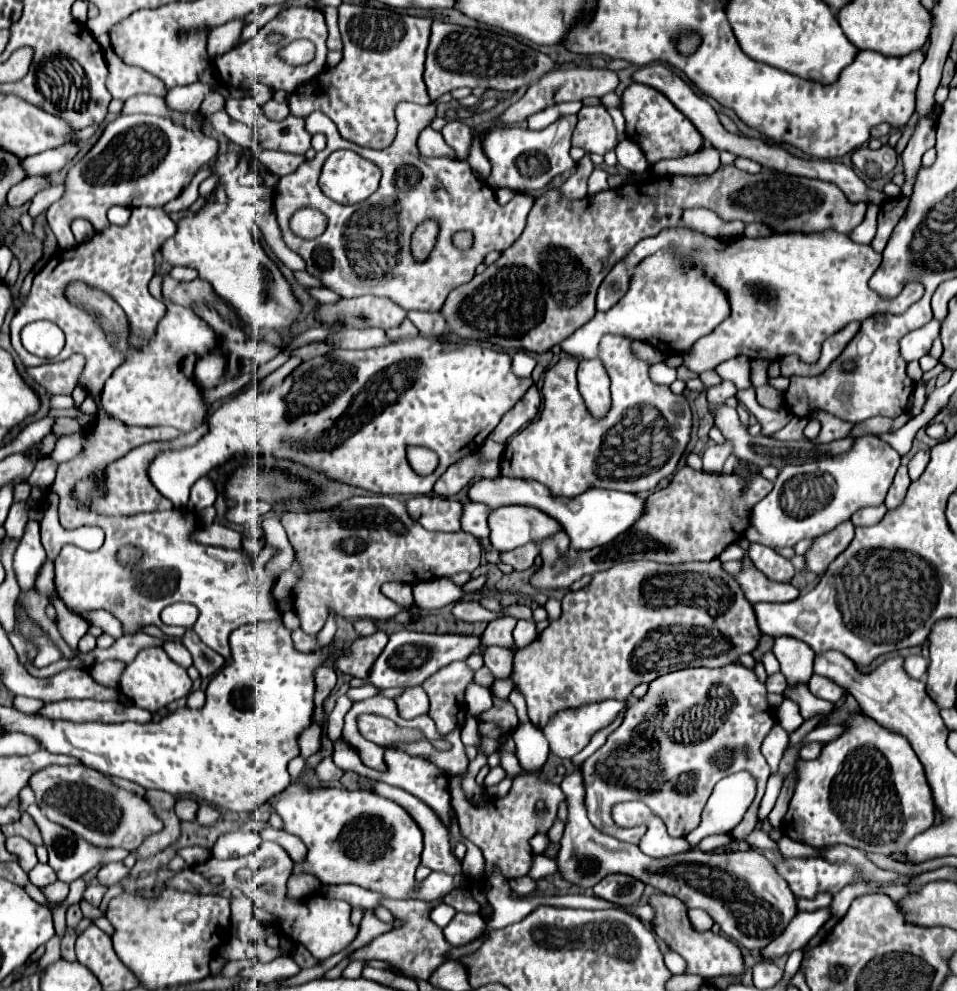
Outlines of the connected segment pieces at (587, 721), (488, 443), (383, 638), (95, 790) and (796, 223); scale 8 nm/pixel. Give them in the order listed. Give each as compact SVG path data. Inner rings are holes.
M602 701L556 713L542 729L550 743L550 751L560 759L572 759L590 743L598 729L608 725L620 713L622 707L624 703L620 701Z
M486 439L482 449L480 449L482 459L492 458L492 460L500 460L502 453L504 451L504 446L495 443L491 439Z
M376 631L372 637L358 637L350 645L350 653L336 657L334 663L342 673L366 679L372 663L382 653L386 643L388 643L388 635L384 631Z
M50 765L48 769L36 771L28 779L28 787L34 791L36 805L50 821L70 829L96 847L124 847L134 851L142 845L146 835L162 829L162 821L154 815L144 797L112 785L106 775L86 765Z
M734 165L718 169L712 177L686 177L686 175L666 175L654 181L638 181L638 185L628 183L618 189L608 189L596 195L586 195L582 201L566 199L558 193L558 189L544 191L536 201L528 215L526 229L522 235L498 257L496 263L488 265L488 269L480 275L474 275L464 287L456 287L448 299L444 301L440 313L446 319L446 331L464 339L478 339L492 343L502 349L524 349L530 353L546 353L550 347L562 343L576 329L588 323L596 313L596 289L606 277L604 271L612 269L612 263L622 259L638 241L644 237L654 237L666 227L678 227L682 209L688 207L706 207L718 213L726 221L740 219L744 223L762 221L774 227L776 233L786 231L824 231L836 229L840 233L852 231L862 223L866 215L866 203L848 203L844 193L828 183L816 181L808 177L792 177L784 173L762 171L758 175L750 175L740 171ZM542 277L548 279L546 287L542 287ZM550 277L560 279L558 293L550 291Z

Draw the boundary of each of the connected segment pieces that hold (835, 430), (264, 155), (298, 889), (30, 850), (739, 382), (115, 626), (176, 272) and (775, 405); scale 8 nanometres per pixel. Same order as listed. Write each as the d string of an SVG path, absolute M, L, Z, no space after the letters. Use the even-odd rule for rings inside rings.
M820 410L813 411L810 417L817 419L821 423L820 435L816 439L809 440L814 444L830 443L834 439L846 437L850 433L850 429L854 427L854 425L850 425L846 421L842 423L840 419L836 419L833 415Z
M258 151L256 155L258 161L262 161L274 175L282 177L286 173L292 173L302 161L304 161L304 155L296 155L296 153L284 153L284 151Z
M298 873L298 875L292 875L288 879L288 895L290 897L310 895L310 893L318 891L318 887L320 887L320 881L316 881L316 877L312 877L312 875Z
M8 837L8 839L6 839L6 849L8 849L8 853L12 853L12 855L18 857L18 865L20 865L26 873L38 863L34 845L32 845L28 839L24 839L24 837Z
M743 355L736 356L720 363L716 367L716 373L722 379L730 379L736 389L748 389L750 387L750 362Z
M94 609L92 613L78 613L84 621L88 621L90 625L94 627L100 627L104 633L108 633L110 637L118 639L122 635L122 625L116 617L112 617L112 613L108 611L100 611L100 609Z
M175 266L170 271L169 275L175 280L187 282L192 281L198 277L198 273L195 269L190 267Z
M762 385L756 389L756 401L766 409L780 409L782 407L782 393L770 385Z

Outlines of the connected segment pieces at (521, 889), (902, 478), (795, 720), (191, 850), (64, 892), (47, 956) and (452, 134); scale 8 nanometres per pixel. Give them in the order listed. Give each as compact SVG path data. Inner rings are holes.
M530 877L512 879L512 881L510 881L510 889L512 889L516 895L524 897L524 895L528 895L530 891L534 891L534 889L536 889L536 881L532 881Z
M900 465L900 469L898 469L898 473L894 477L894 483L892 483L892 487L890 487L888 495L886 495L886 507L888 509L894 509L894 507L898 507L902 503L906 491L908 491L908 485L910 485L908 469L906 469L906 465Z
M784 699L784 703L776 709L776 716L780 719L780 725L784 727L787 732L792 732L800 725L802 725L802 715L800 715L800 709L794 701L790 699Z
M182 847L176 851L176 855L180 855L188 865L198 865L210 857L210 851L204 847Z
M56 881L56 883L52 883L52 885L42 887L40 891L42 891L44 897L46 897L46 907L52 911L52 909L58 907L58 903L64 903L64 901L66 901L69 893L69 885L62 883L62 881Z
M54 935L54 937L46 943L46 953L42 955L38 969L44 969L44 967L50 963L50 959L54 959L54 957L60 957L60 937L58 937L58 935Z
M450 121L442 129L442 137L456 151L458 159L466 157L466 153L470 149L470 137L472 137L472 129L466 123L462 123L462 121Z

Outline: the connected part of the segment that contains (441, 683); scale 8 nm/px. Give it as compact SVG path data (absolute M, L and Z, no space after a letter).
M458 661L454 665L440 669L432 679L422 683L422 689L430 697L428 715L434 719L440 735L446 735L456 727L464 725L466 719L464 693L472 681L474 671L464 661Z

